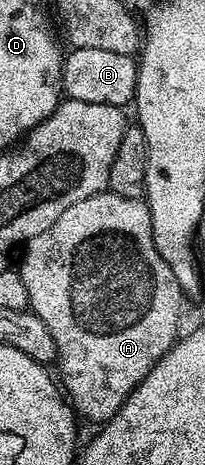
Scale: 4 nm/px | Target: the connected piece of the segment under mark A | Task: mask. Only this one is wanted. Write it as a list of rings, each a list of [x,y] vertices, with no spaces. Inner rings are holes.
[[[109,189],[96,193],[92,197],[84,197],[84,201],[76,201],[76,205],[68,205],[60,217],[56,217],[56,225],[52,229],[44,229],[36,237],[32,237],[24,244],[22,255],[22,267],[20,274],[24,281],[24,289],[28,289],[30,298],[29,310],[48,325],[48,333],[54,335],[54,340],[58,342],[60,348],[60,358],[57,360],[56,367],[62,370],[60,383],[72,404],[73,410],[79,416],[82,415],[90,423],[101,425],[107,423],[117,411],[124,405],[124,401],[148,377],[148,373],[174,346],[179,338],[178,322],[182,319],[182,299],[184,292],[182,286],[176,281],[176,273],[168,269],[168,261],[160,257],[160,249],[156,249],[156,241],[152,237],[152,217],[150,216],[150,206],[147,205],[145,198],[133,199],[132,197],[120,197],[115,191]]]

